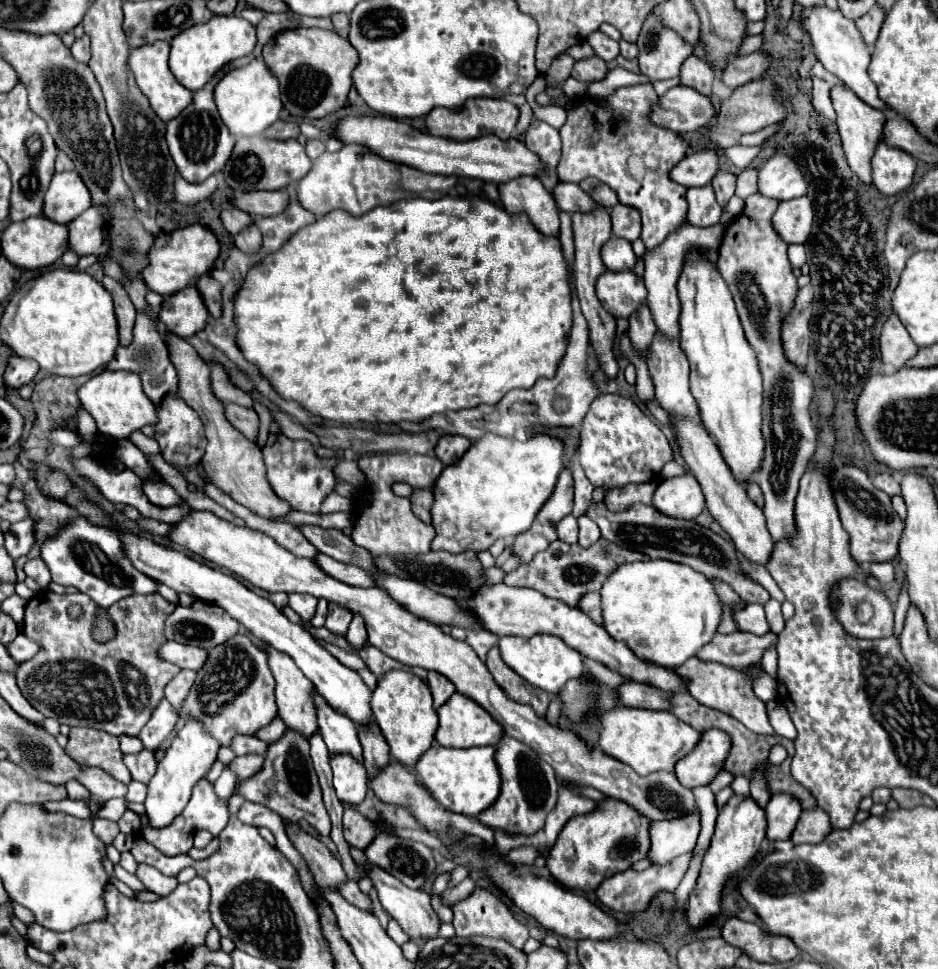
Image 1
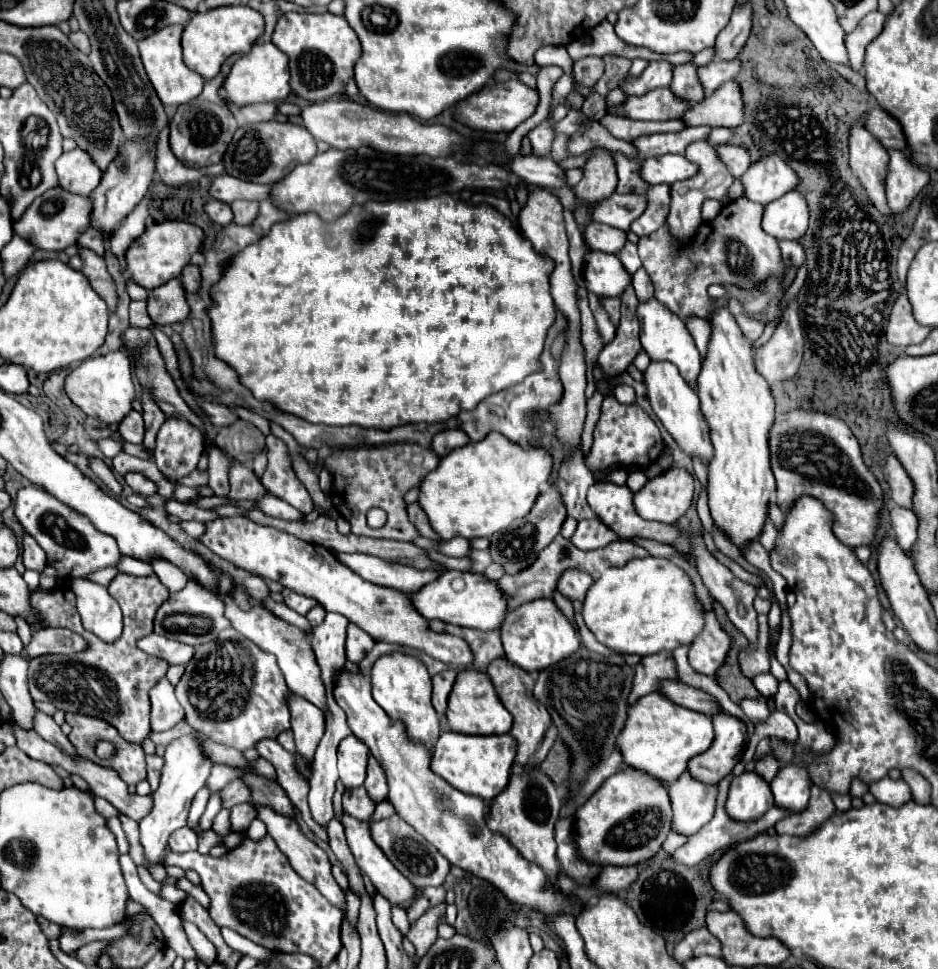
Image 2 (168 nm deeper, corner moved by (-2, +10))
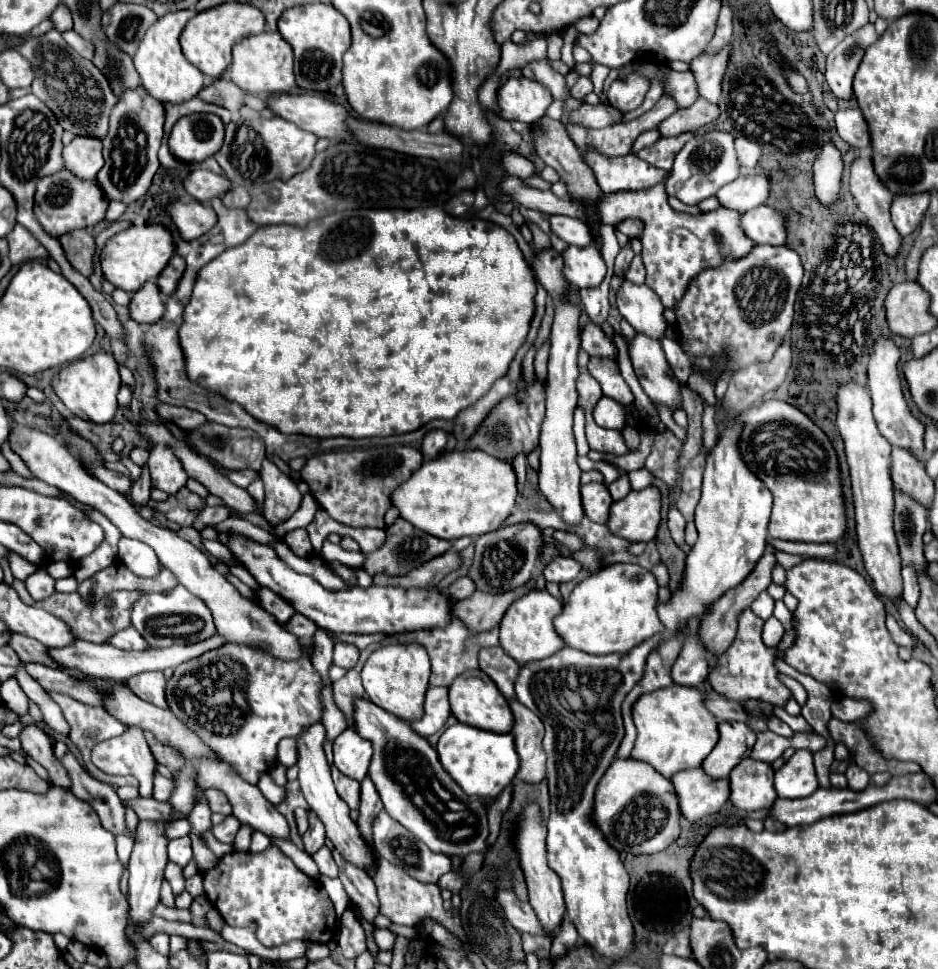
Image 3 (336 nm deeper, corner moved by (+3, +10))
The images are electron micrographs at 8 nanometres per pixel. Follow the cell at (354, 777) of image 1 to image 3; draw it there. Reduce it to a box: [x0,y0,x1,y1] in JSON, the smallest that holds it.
[333,728,371,780]

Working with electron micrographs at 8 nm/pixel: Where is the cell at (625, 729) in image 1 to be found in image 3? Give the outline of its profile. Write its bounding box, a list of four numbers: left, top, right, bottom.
[631,684,719,778]

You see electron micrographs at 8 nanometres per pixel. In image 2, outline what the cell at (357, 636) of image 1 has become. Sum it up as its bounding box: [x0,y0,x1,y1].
[346,622,374,662]

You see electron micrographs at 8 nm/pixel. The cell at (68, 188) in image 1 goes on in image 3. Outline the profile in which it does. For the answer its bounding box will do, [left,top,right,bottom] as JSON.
[63,136,101,180]

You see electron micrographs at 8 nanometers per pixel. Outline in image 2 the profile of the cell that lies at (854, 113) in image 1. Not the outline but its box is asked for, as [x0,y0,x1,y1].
[850,124,890,216]

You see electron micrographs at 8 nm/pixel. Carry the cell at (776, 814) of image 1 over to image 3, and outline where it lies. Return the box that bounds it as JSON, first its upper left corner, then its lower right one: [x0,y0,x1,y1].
[775,750,817,798]

